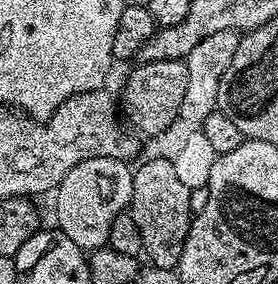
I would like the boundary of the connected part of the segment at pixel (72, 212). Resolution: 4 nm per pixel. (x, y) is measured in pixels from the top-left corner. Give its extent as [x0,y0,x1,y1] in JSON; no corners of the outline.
[54,156,133,249]

